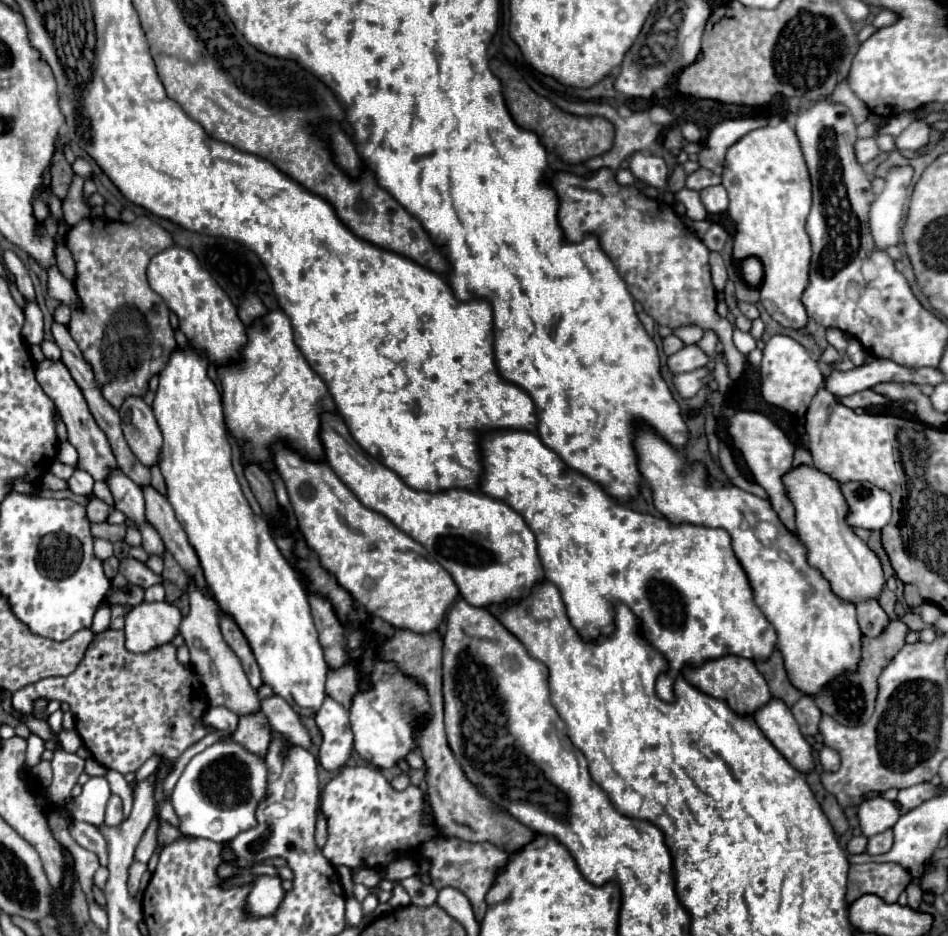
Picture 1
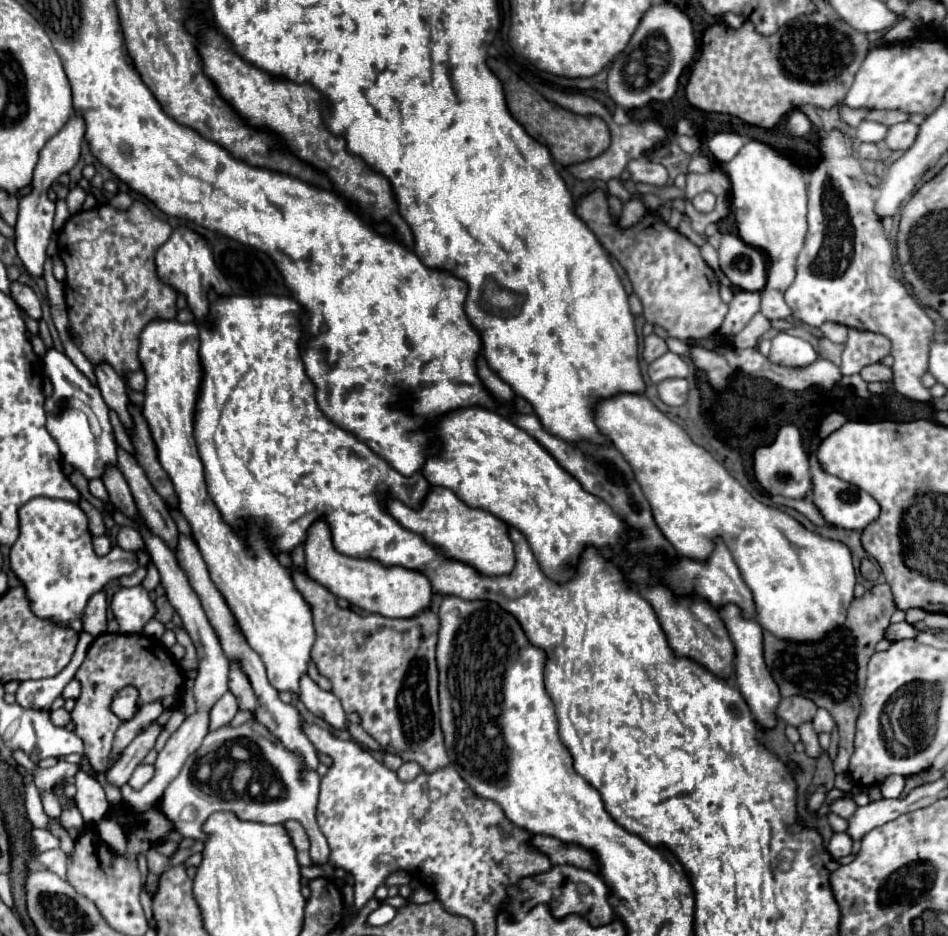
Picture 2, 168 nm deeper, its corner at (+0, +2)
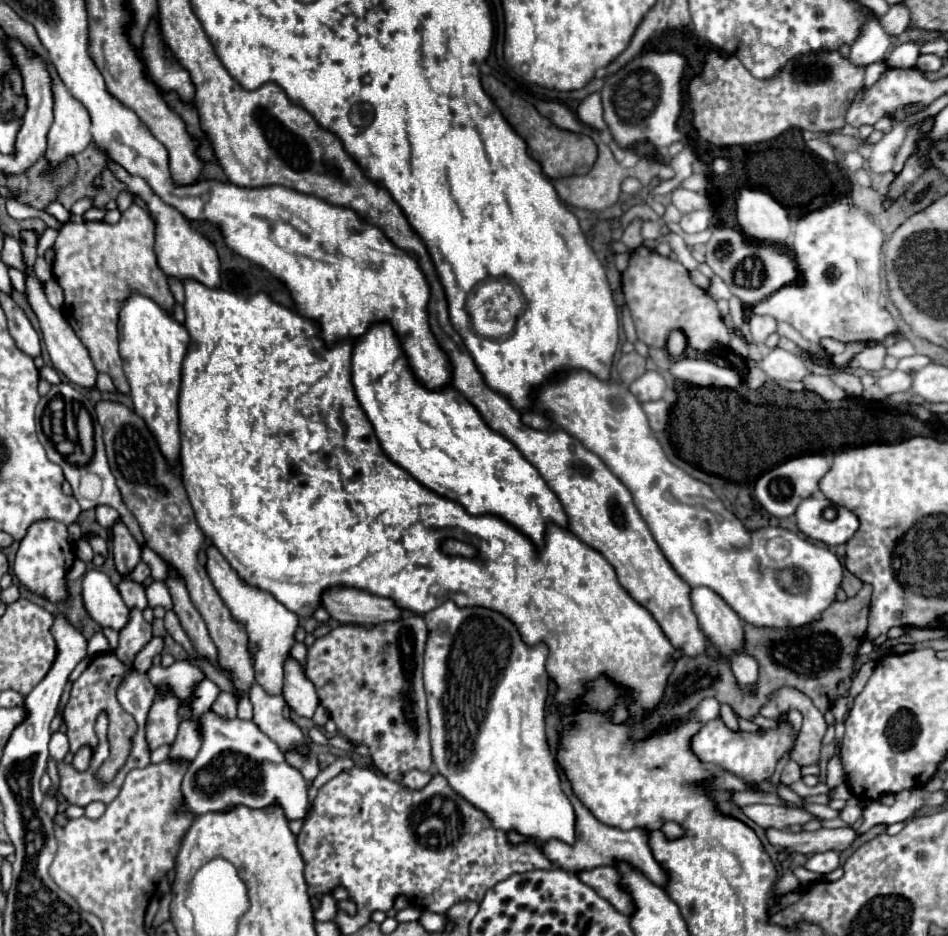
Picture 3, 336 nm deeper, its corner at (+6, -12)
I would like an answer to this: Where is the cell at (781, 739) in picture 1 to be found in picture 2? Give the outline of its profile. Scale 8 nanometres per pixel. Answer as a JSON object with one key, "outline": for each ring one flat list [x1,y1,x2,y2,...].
{"outline":[[725,604,721,606,719,616,723,618,727,632,733,640,735,646,735,674,737,674,737,686,745,698,745,702,749,704,749,708,753,710,755,718,759,720,759,724,771,728,775,726,775,706,779,704,779,688,775,686,775,680,771,678,771,672,765,666,763,660,763,628,759,626,759,622,755,618,745,618,743,612,739,610,739,606,735,604]]}

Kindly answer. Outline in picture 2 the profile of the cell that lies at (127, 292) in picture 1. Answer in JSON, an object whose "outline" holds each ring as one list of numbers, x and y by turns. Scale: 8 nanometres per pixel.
{"outline":[[135,200,129,210,117,210,111,204,97,204,91,210,73,214,59,232,59,256,67,268,67,278,63,286,69,326,75,332,75,342,79,350,93,364,109,362,121,376,125,376,125,372,141,370,141,362,137,356,141,330,153,318,171,320,177,316,177,290,165,284,157,276,155,268,155,252,163,242,167,242,171,232,173,228,165,220,157,218,139,200]]}

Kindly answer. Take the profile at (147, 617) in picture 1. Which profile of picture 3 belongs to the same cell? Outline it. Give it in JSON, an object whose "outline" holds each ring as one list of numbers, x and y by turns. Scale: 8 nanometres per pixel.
{"outline":[[89,570,83,576,83,600,89,616,99,622,101,628,113,628,119,632,127,626,131,610,103,572]]}

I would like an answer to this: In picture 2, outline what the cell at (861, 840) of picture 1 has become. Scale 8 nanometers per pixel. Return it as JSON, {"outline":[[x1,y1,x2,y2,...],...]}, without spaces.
{"outline":[[841,832,841,834,833,834,831,842,827,844,827,852,833,858,841,858,841,856,849,856,851,854,851,846,853,846,853,840,845,832]]}

